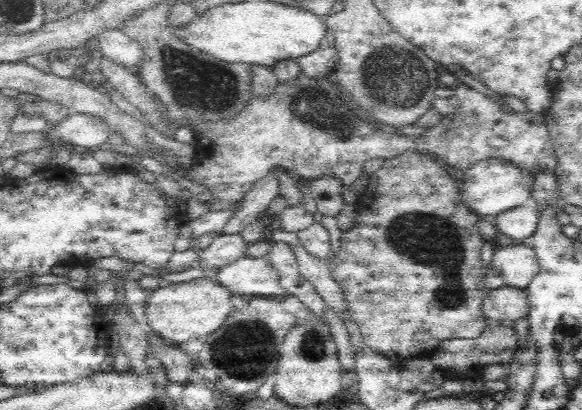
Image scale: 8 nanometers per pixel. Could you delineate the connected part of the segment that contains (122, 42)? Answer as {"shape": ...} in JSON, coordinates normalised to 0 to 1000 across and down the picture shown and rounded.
{"shape":[[[203,66],[175,71],[165,88],[177,139],[186,139],[223,171],[234,171],[246,139],[237,100]]]}

